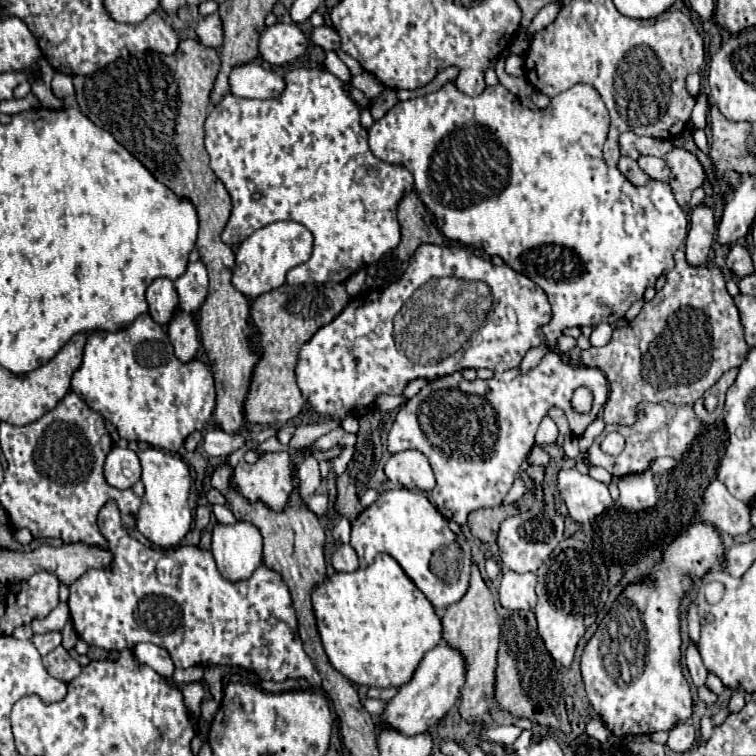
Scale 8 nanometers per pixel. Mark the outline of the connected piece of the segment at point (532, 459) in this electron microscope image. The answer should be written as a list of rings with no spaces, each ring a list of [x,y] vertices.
[[[535,445],[529,453],[529,463],[531,465],[547,465],[549,463],[549,453],[541,445]]]

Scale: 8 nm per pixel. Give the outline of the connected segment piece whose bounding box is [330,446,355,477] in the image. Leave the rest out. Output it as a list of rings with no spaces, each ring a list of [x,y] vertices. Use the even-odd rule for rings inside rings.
[[[355,446],[347,447],[343,449],[342,453],[338,457],[330,460],[336,477],[345,472],[345,469],[347,469],[347,465],[352,459],[354,453]]]

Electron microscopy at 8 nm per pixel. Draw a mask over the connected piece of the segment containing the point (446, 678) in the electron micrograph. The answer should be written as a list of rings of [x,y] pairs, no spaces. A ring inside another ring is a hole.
[[[439,643],[435,649],[431,649],[423,657],[413,679],[399,687],[399,693],[387,703],[385,713],[379,715],[377,725],[379,727],[387,725],[387,727],[399,729],[401,733],[407,733],[407,735],[425,733],[429,729],[429,725],[435,725],[457,703],[463,683],[465,683],[463,655],[447,643]]]

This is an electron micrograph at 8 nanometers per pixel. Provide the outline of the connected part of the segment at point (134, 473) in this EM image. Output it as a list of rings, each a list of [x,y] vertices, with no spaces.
[[[113,447],[105,461],[105,477],[117,489],[131,489],[141,479],[137,453],[127,447]]]

